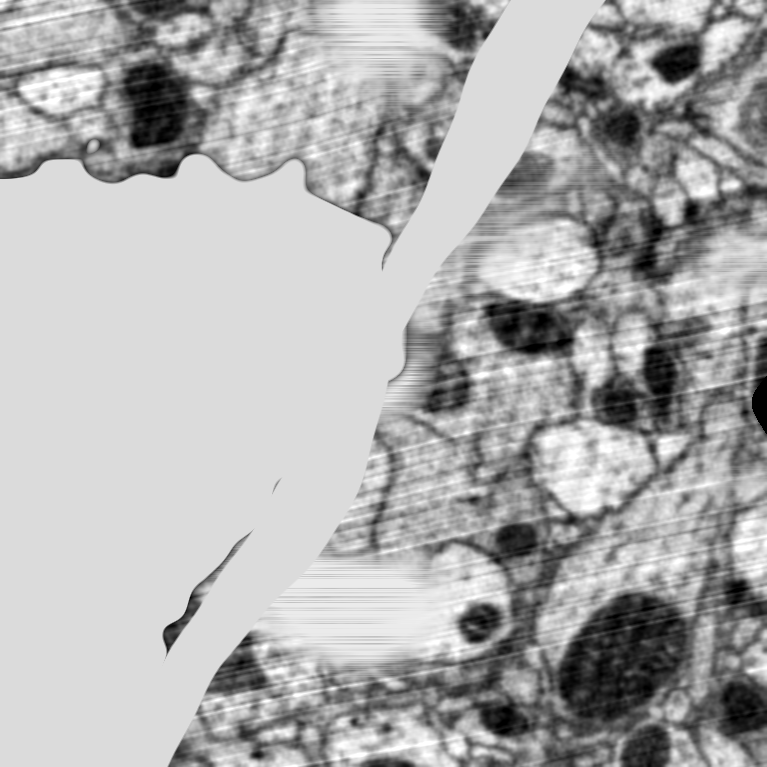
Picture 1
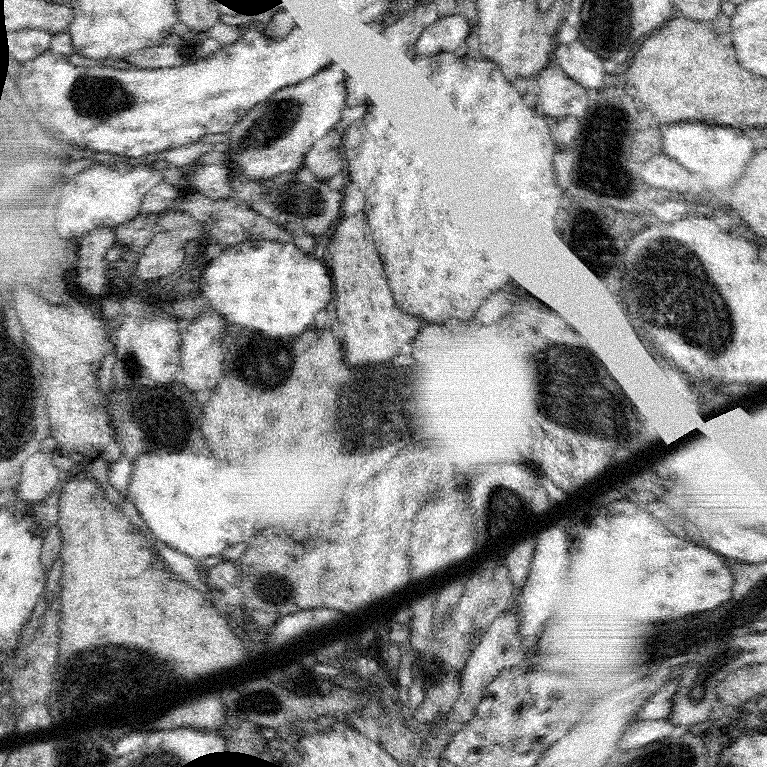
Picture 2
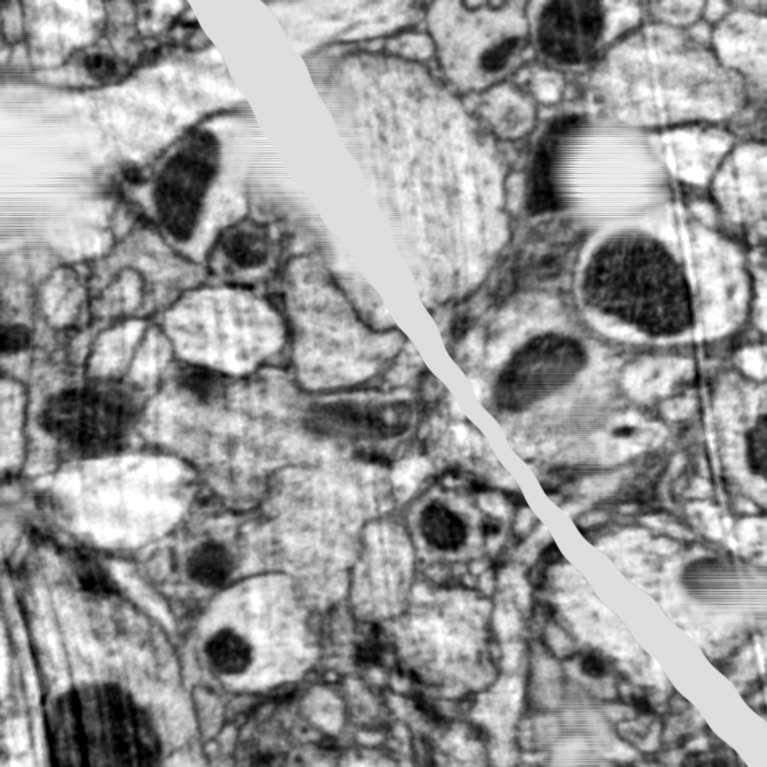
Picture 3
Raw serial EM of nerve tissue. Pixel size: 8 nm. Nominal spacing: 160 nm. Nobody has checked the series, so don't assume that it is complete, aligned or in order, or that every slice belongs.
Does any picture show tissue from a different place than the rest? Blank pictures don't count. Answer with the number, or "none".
none

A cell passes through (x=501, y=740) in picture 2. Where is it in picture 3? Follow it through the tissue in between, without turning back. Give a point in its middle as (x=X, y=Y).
(x=539, y=731)

